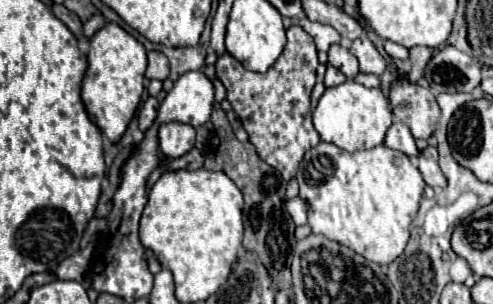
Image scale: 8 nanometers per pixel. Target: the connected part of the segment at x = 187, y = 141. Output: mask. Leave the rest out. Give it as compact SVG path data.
M169 123L159 129L159 149L167 159L177 159L189 153L195 145L195 129L191 125Z

